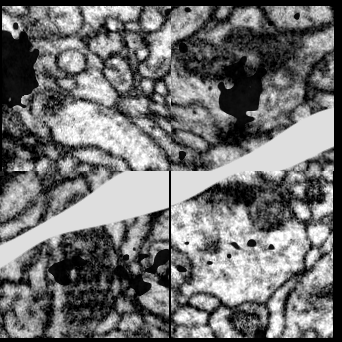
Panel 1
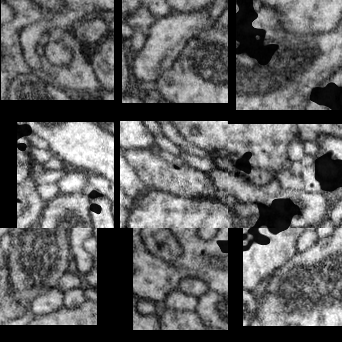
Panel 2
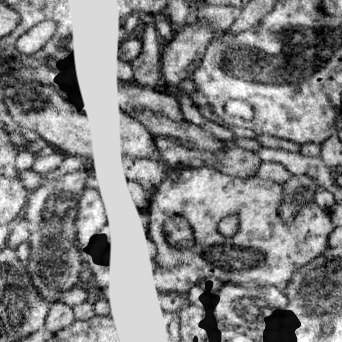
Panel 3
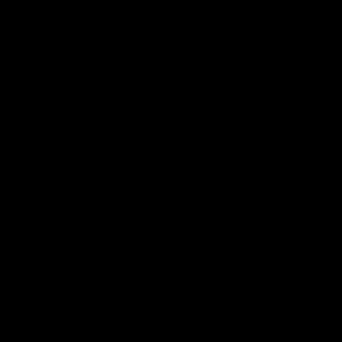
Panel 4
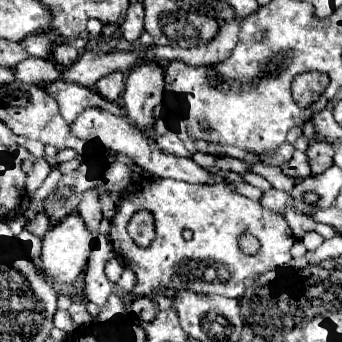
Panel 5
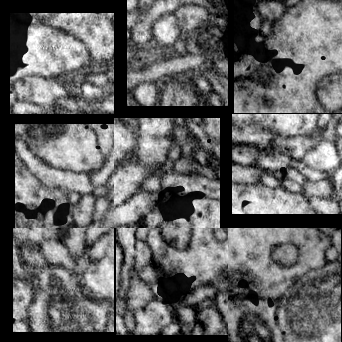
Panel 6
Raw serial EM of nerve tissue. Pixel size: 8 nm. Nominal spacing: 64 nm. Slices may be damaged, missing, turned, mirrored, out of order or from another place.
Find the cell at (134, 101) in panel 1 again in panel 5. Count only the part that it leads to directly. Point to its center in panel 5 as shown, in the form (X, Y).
(73, 99)

